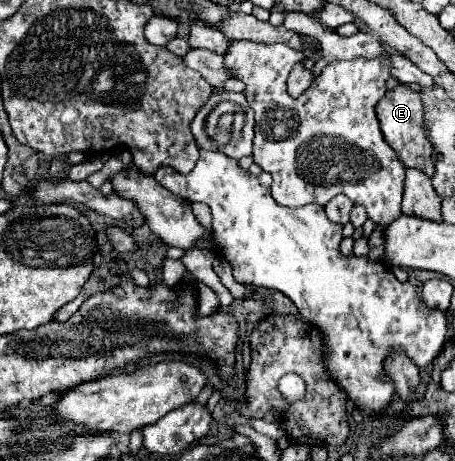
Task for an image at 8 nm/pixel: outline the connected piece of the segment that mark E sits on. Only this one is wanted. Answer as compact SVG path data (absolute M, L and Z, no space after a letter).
M398 84L394 90L390 90L382 96L382 100L376 106L376 116L380 120L382 134L384 134L386 142L394 148L398 160L404 166L418 168L418 170L426 172L426 176L432 176L434 174L434 158L432 158L434 152L432 152L430 144L426 144L426 132L422 132L420 92L414 92L412 88Z

